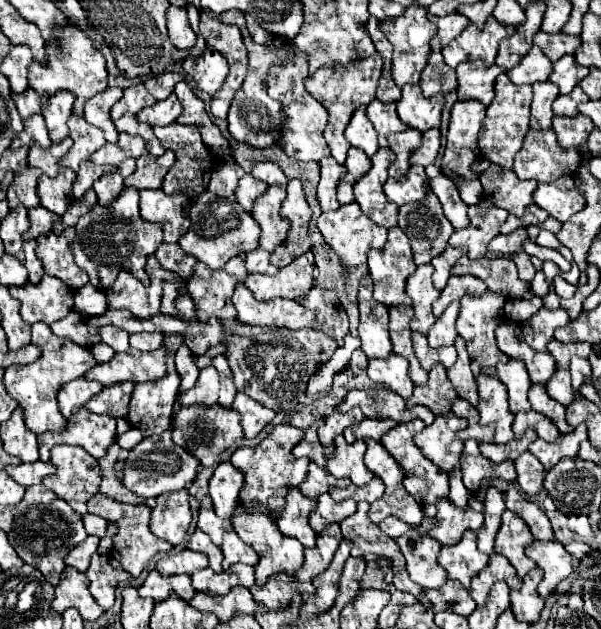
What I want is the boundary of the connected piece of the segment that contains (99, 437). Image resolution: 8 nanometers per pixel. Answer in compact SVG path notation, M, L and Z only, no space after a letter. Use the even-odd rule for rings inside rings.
M87 409L75 411L69 419L65 431L61 433L41 433L37 435L39 441L39 453L41 461L49 463L49 451L51 447L65 443L65 445L79 445L85 451L89 451L95 459L101 459L107 455L107 449L115 443L117 429L115 419L109 415L95 415Z

